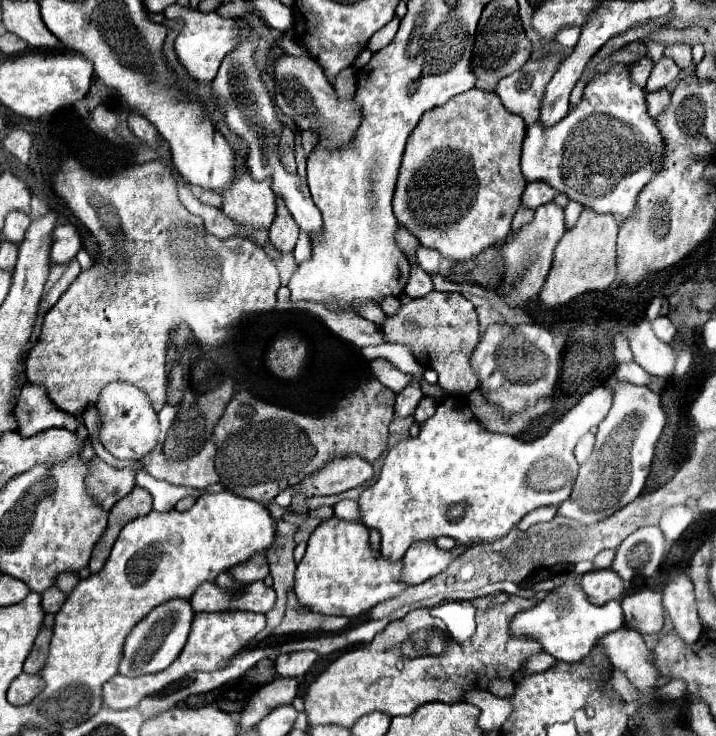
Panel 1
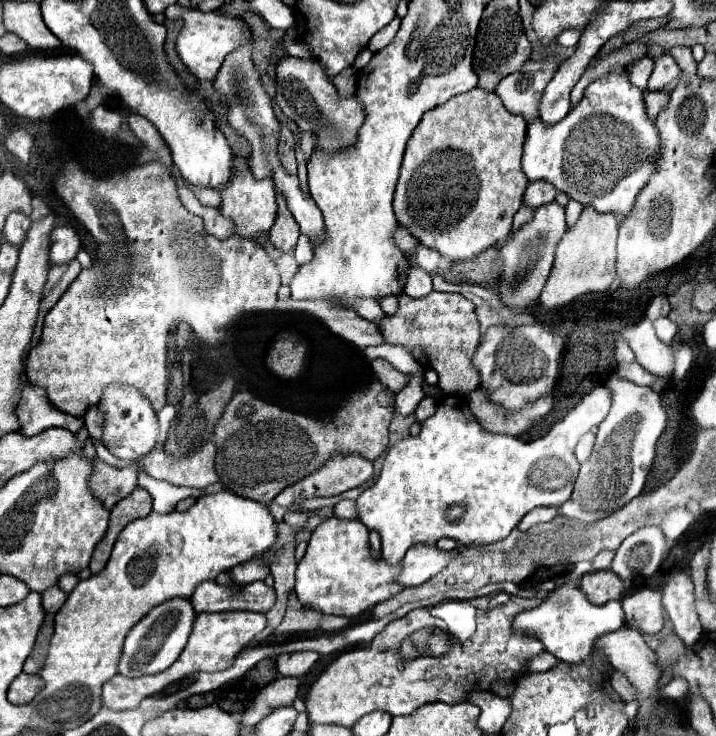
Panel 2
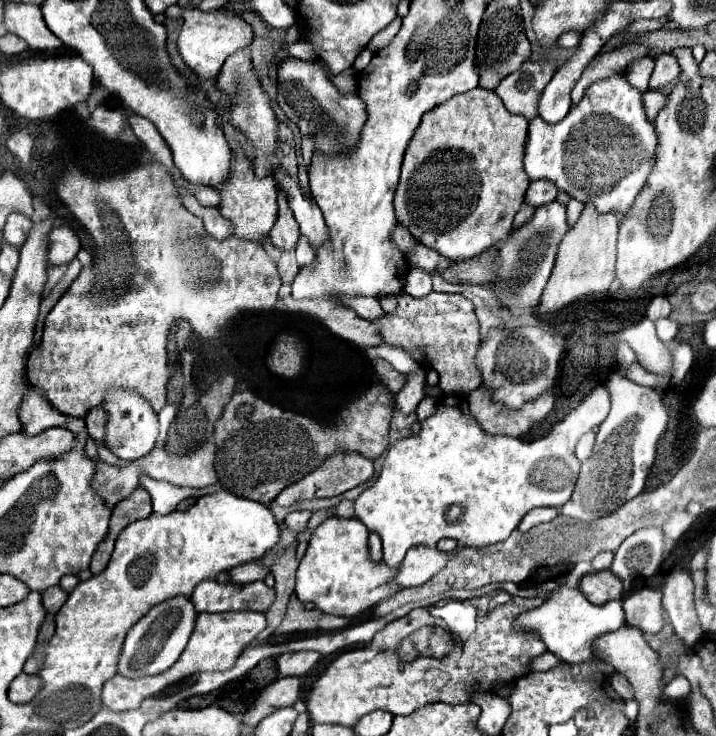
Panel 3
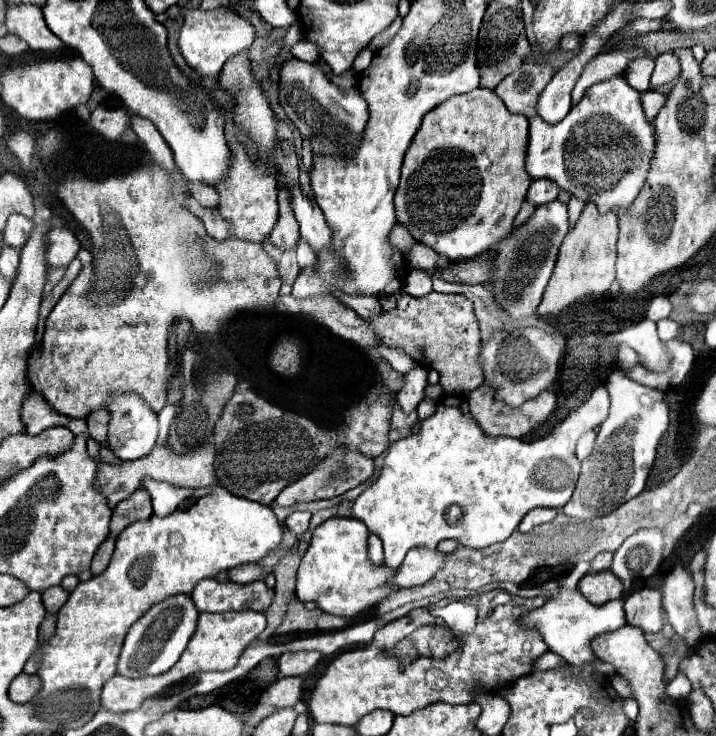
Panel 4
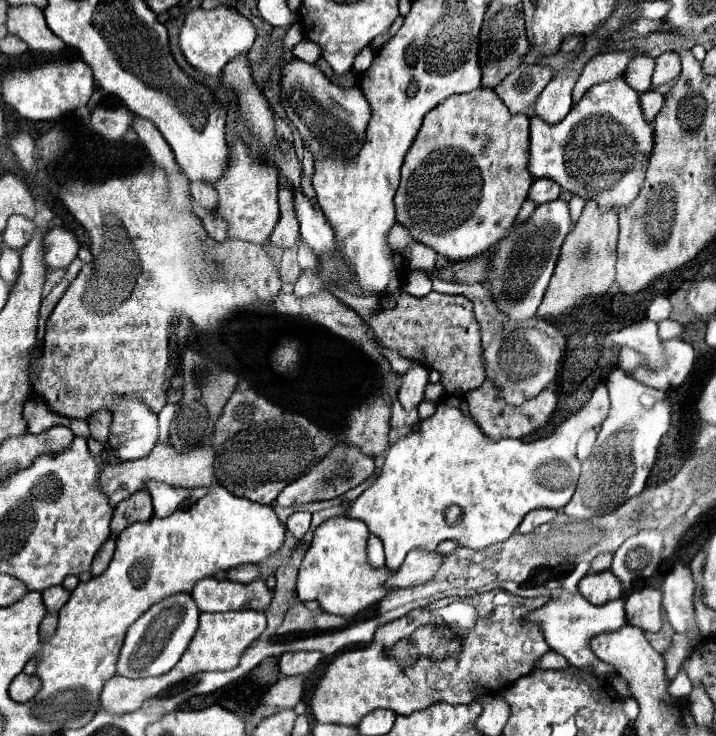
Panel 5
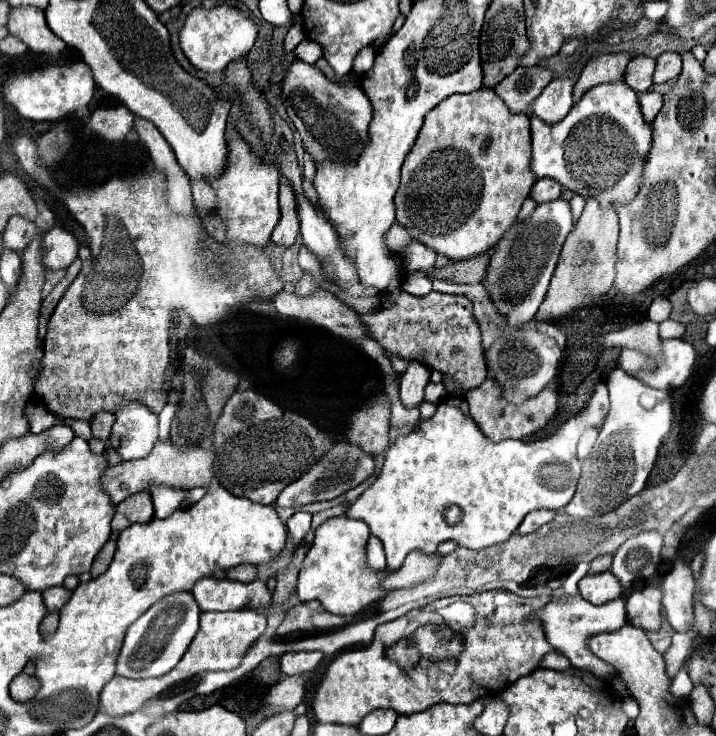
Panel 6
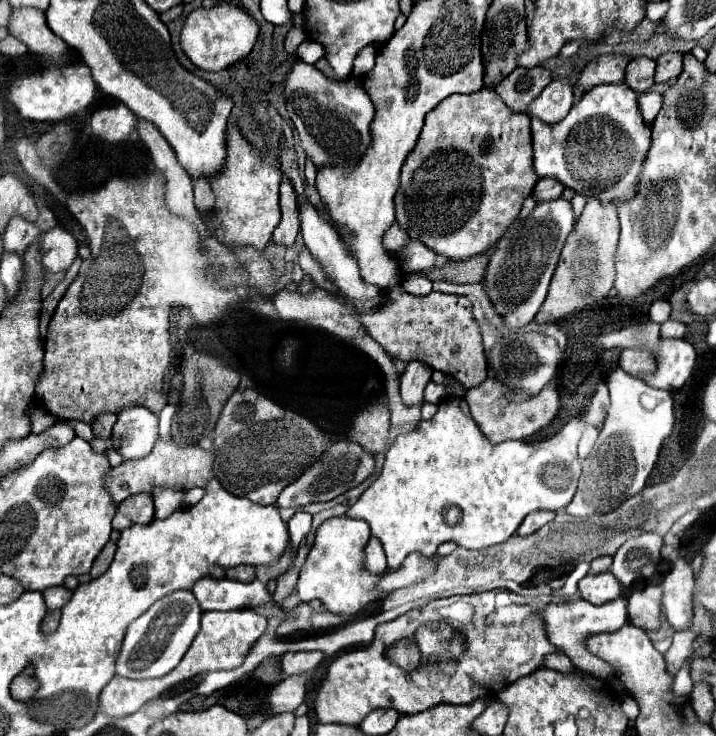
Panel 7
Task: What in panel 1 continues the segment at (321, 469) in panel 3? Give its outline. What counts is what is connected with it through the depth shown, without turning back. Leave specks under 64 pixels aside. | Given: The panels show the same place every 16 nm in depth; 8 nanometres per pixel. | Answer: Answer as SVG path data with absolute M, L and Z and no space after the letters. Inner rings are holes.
M338 456L330 460L324 468L314 472L312 476L304 478L300 484L282 490L274 502L288 508L292 498L302 490L304 496L332 496L342 494L350 488L362 486L372 478L372 466L364 462L360 456Z

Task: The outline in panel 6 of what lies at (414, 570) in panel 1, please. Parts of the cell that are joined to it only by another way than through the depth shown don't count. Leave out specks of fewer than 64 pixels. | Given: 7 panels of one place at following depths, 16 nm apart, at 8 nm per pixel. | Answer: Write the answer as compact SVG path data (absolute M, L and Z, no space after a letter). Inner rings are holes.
M410 552L406 556L404 564L398 570L390 572L380 582L380 588L384 592L392 592L392 590L398 590L398 588L406 588L406 586L412 586L412 584L420 584L426 578L430 578L432 572L436 572L440 560L442 558L438 554L424 556L422 552Z

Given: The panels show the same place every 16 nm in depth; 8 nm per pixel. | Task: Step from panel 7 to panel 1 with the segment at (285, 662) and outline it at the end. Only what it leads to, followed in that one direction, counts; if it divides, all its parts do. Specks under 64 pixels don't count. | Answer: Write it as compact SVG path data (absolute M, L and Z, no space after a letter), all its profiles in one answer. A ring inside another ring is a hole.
M292 652L292 654L280 654L276 660L276 672L280 676L290 676L290 678L300 678L304 676L310 666L316 662L318 654L316 652Z

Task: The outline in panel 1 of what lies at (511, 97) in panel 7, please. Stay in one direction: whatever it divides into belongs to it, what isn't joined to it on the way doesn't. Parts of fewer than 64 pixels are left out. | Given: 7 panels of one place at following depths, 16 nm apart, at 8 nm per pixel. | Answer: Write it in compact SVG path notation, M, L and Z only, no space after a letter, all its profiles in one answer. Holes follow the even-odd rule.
M546 56L540 60L528 60L520 70L502 78L498 82L496 94L500 96L504 108L522 116L526 124L538 120L544 88L556 74L558 66L560 56Z

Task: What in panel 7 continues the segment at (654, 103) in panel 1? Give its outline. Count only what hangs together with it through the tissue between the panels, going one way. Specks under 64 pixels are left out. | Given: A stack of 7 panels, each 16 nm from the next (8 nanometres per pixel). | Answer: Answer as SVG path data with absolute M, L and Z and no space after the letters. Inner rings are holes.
M644 92L638 96L638 108L640 108L642 120L650 126L662 108L662 96L656 92Z

